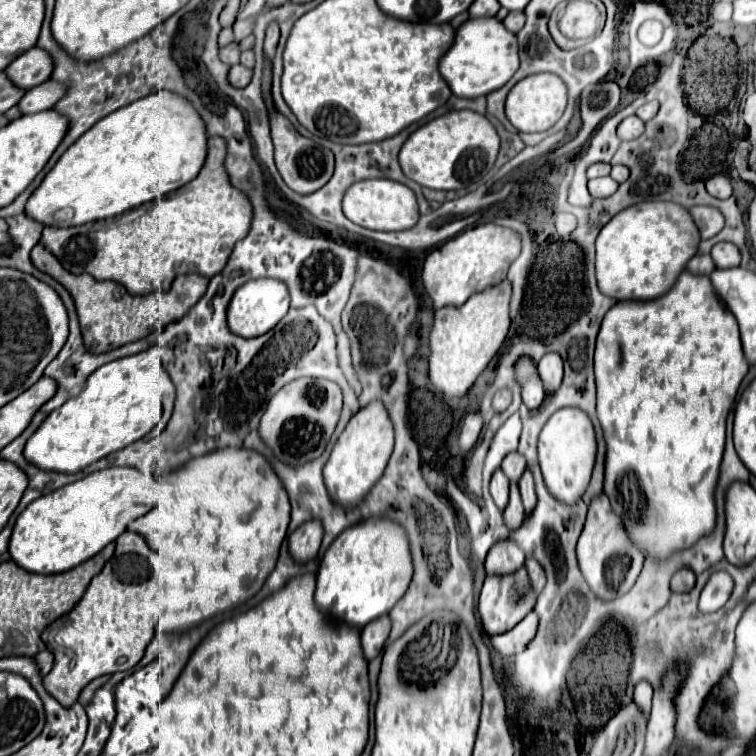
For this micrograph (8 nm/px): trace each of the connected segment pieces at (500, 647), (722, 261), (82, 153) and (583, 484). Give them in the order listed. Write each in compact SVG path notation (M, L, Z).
M532 611L532 613L528 613L528 617L524 617L524 621L520 621L516 627L512 627L508 633L490 637L490 643L502 657L516 655L536 635L536 627L538 627L538 615Z
M716 243L710 255L716 267L738 267L740 265L740 251L732 243Z
M152 93L100 119L58 159L26 201L24 213L44 227L76 227L110 219L158 199L192 181L206 159L206 133L200 115L180 95Z
M564 407L556 411L538 435L538 463L542 469L546 489L552 493L552 497L566 505L574 505L576 501L580 501L590 483L594 459L596 437L588 415L576 407Z

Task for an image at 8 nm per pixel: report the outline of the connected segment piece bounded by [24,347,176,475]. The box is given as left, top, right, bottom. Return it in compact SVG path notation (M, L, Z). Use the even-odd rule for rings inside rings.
M158 347L116 359L96 369L80 395L54 409L34 431L24 447L28 463L42 471L74 475L94 461L142 439L162 422L166 425L173 413L176 389L170 381Z

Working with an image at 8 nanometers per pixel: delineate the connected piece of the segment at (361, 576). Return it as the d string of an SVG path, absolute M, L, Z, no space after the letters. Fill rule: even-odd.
M368 519L344 529L326 549L314 601L322 613L338 617L354 627L364 627L376 617L388 615L406 593L412 579L412 559L406 531L390 519Z

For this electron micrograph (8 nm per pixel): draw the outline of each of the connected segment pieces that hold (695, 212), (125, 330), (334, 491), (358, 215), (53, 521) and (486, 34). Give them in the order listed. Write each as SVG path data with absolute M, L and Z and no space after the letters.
M694 205L688 209L688 213L692 215L692 219L700 231L700 239L710 239L724 227L724 217L718 209Z
M36 245L30 253L32 263L36 263L36 267L42 273L50 273L50 277L54 277L60 285L64 285L68 289L68 293L74 299L76 305L76 313L78 313L78 321L80 321L80 331L82 331L82 339L88 351L100 355L100 353L108 353L112 349L118 349L126 343L134 343L140 339L146 339L148 335L162 331L168 323L174 323L178 319L182 319L192 305L198 303L198 299L204 295L206 287L208 287L208 279L204 279L202 275L180 275L174 279L172 289L170 291L154 291L150 295L136 295L130 297L120 285L116 285L114 281L96 281L92 275L84 273L84 275L72 275L68 273L58 259L48 253L42 245Z
M372 401L348 421L346 429L336 439L334 449L324 465L324 485L332 501L342 507L358 505L368 495L372 485L382 477L392 447L394 447L394 431L388 411L380 401Z
M392 179L356 181L344 193L342 211L352 223L374 231L402 231L402 229L410 229L418 221L418 203L414 191Z
M110 467L42 495L18 515L8 543L10 559L28 573L70 571L124 533L128 523L148 513L156 505L156 487L154 475L130 467Z
M496 17L468 19L456 31L452 47L442 55L438 63L440 75L456 97L476 99L500 89L518 69L518 43Z

